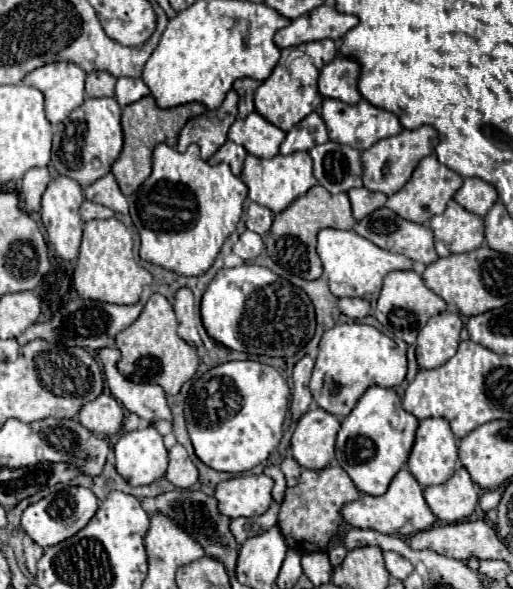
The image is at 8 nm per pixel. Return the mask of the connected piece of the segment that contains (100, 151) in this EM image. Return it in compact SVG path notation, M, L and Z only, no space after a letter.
M86 98L80 108L76 108L56 126L50 166L56 170L56 174L68 176L86 188L110 172L110 166L122 152L122 144L124 138L118 102L114 98Z

